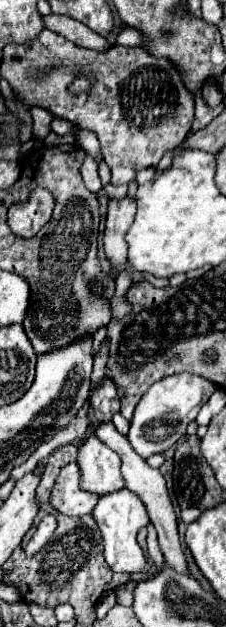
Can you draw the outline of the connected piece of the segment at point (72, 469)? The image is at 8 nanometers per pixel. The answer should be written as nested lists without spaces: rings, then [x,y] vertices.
[[[75,463],[63,467],[49,497],[55,511],[71,517],[89,515],[97,501],[97,497],[91,497],[91,493],[83,493],[83,489],[79,489],[79,467]]]

